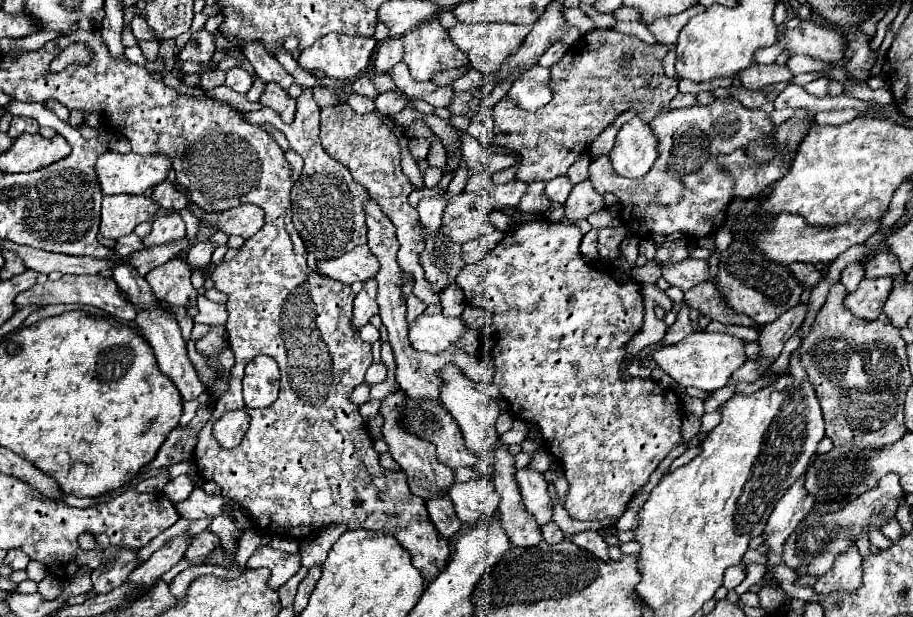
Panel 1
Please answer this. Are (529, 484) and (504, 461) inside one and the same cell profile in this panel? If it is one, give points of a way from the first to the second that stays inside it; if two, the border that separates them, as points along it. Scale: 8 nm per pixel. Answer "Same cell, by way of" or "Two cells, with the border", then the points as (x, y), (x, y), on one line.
Two cells, with the border (515, 469), (514, 476), (520, 489), (524, 508), (526, 512), (533, 516), (538, 526), (541, 527)

